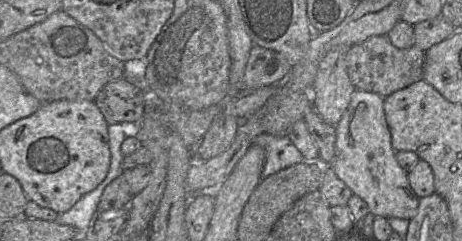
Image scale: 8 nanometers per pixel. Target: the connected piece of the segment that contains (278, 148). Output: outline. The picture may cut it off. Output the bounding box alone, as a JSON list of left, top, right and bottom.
[252,133,304,179]

